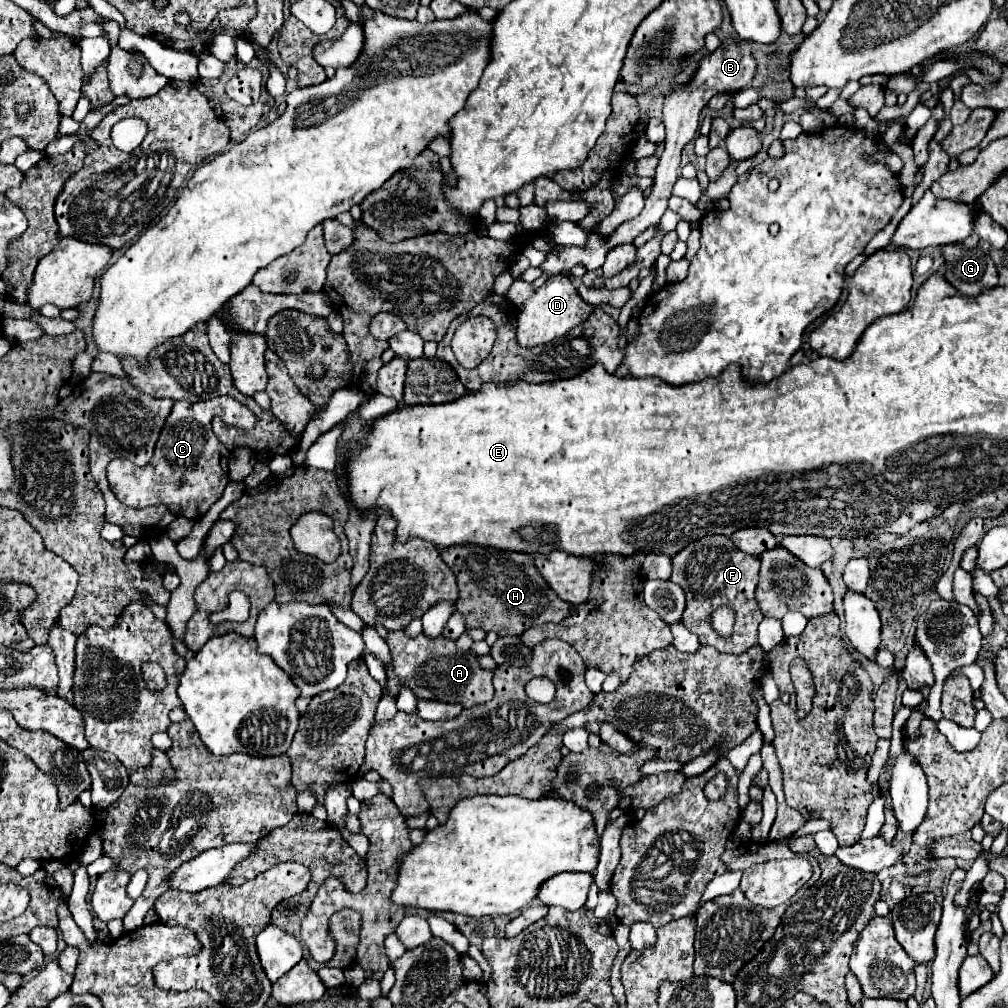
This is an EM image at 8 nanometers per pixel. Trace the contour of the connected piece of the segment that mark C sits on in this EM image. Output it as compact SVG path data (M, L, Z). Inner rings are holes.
M186 402L174 404L174 410L160 432L150 464L140 468L126 458L116 458L108 464L106 474L110 488L124 506L146 508L152 504L166 504L178 516L196 520L202 518L222 496L226 484L230 482L226 476L230 450L214 436L212 418L208 420L196 406L198 404ZM198 418L204 422L204 426L198 422Z

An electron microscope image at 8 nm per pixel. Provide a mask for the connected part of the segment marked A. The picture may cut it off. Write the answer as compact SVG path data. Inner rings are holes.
M402 630L388 632L386 644L390 648L390 664L386 666L386 694L398 696L400 686L410 688L418 700L458 702L464 708L488 702L494 698L492 670L484 670L478 662L478 654L472 650L456 648L456 640L446 636L428 638L424 632L416 638L406 636Z

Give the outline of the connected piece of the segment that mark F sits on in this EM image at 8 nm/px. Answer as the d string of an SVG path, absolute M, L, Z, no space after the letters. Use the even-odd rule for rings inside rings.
M706 536L698 542L688 544L682 552L678 552L672 558L672 578L670 578L676 584L680 584L686 592L686 612L682 624L690 632L698 634L702 644L714 646L718 652L742 654L752 646L756 646L758 624L764 620L764 614L758 608L758 602L754 598L758 586L758 572L760 572L760 560L756 556L744 554L738 548L734 548L728 536ZM720 606L732 608L736 614L734 630L728 638L720 636L712 628L710 616Z

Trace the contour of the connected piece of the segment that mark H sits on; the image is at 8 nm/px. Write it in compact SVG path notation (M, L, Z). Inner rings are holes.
M456 544L454 548L442 548L440 556L456 574L460 588L456 608L466 618L466 628L482 628L486 632L496 630L500 636L520 636L532 626L558 622L566 618L566 612L572 612L572 608L560 600L540 576L532 554L506 552L478 544Z

